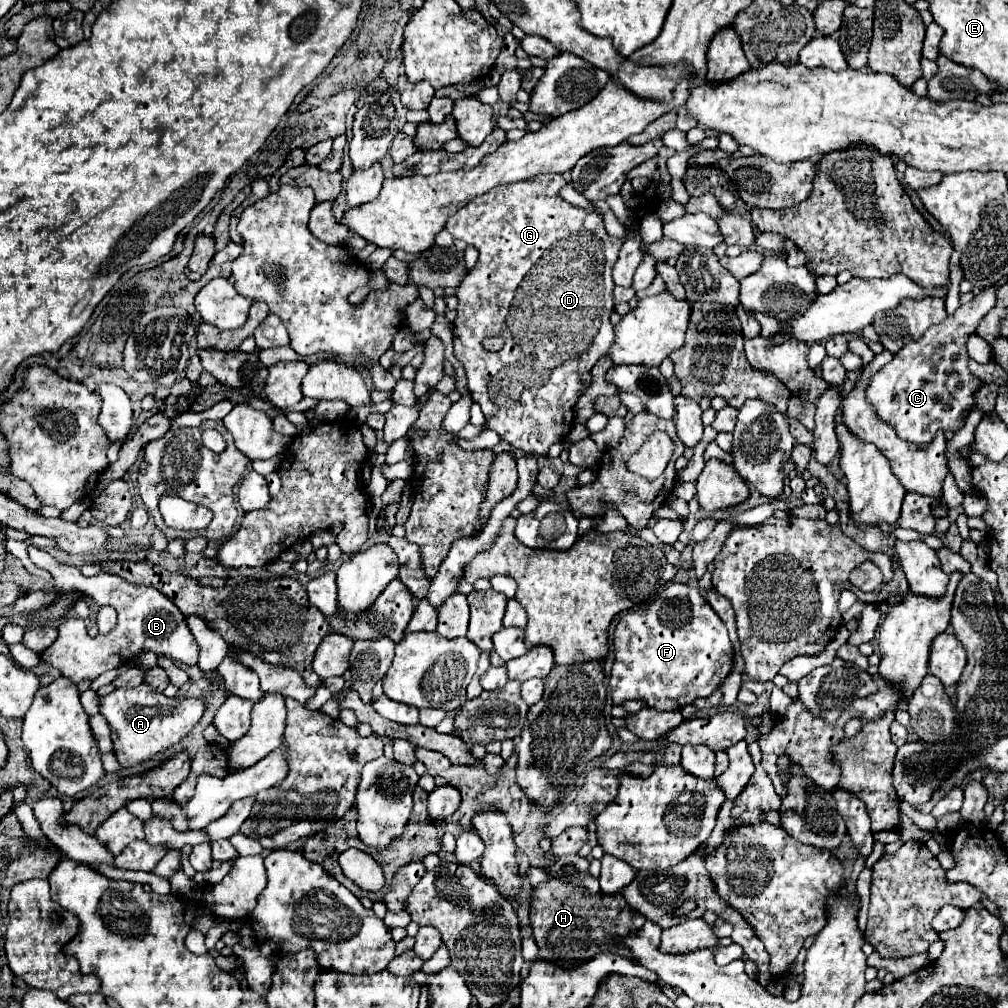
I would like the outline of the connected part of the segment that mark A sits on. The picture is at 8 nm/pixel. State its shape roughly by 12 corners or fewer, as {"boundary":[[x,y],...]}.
{"boundary":[[146,682],[100,698],[122,766],[182,742],[204,696],[168,698]]}

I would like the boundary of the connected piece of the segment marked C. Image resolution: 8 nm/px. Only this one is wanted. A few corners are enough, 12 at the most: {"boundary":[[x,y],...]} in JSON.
{"boundary":[[996,288],[904,344],[866,400],[924,446],[964,426],[982,382],[966,342]]}

